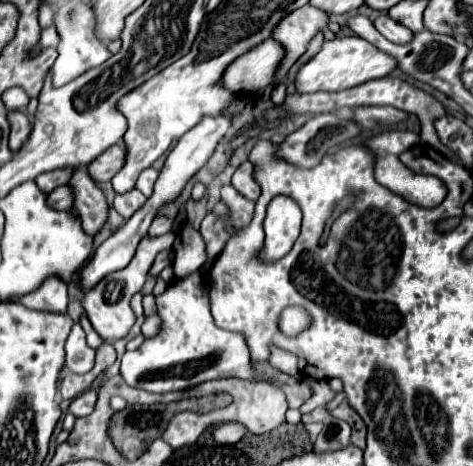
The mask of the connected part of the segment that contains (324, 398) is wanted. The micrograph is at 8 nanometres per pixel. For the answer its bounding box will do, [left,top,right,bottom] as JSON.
[302,379,336,413]

